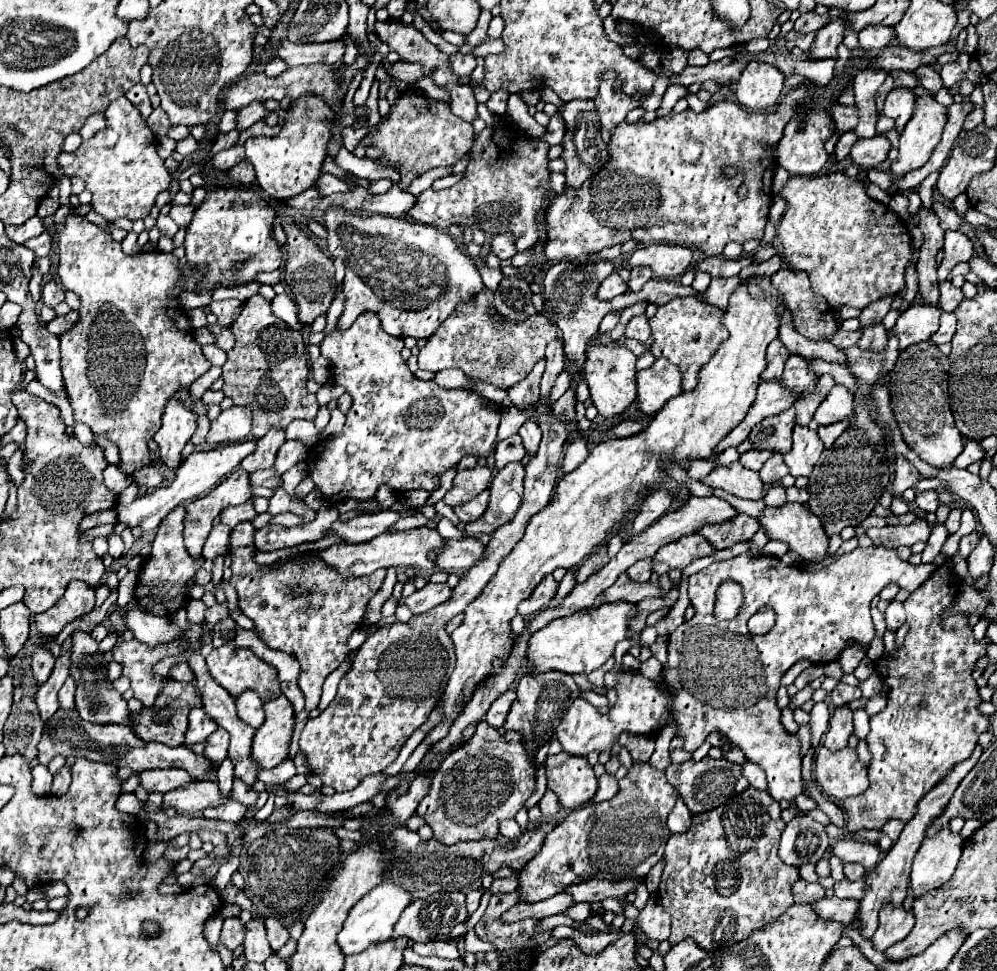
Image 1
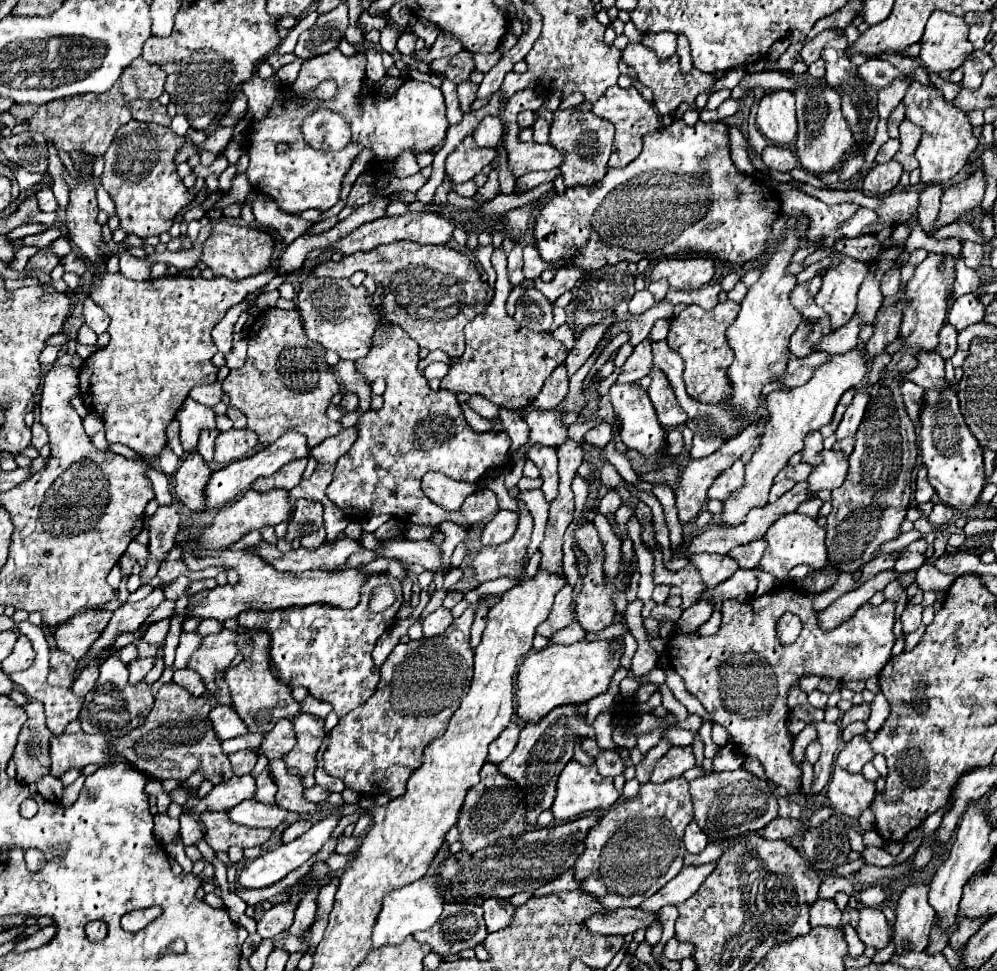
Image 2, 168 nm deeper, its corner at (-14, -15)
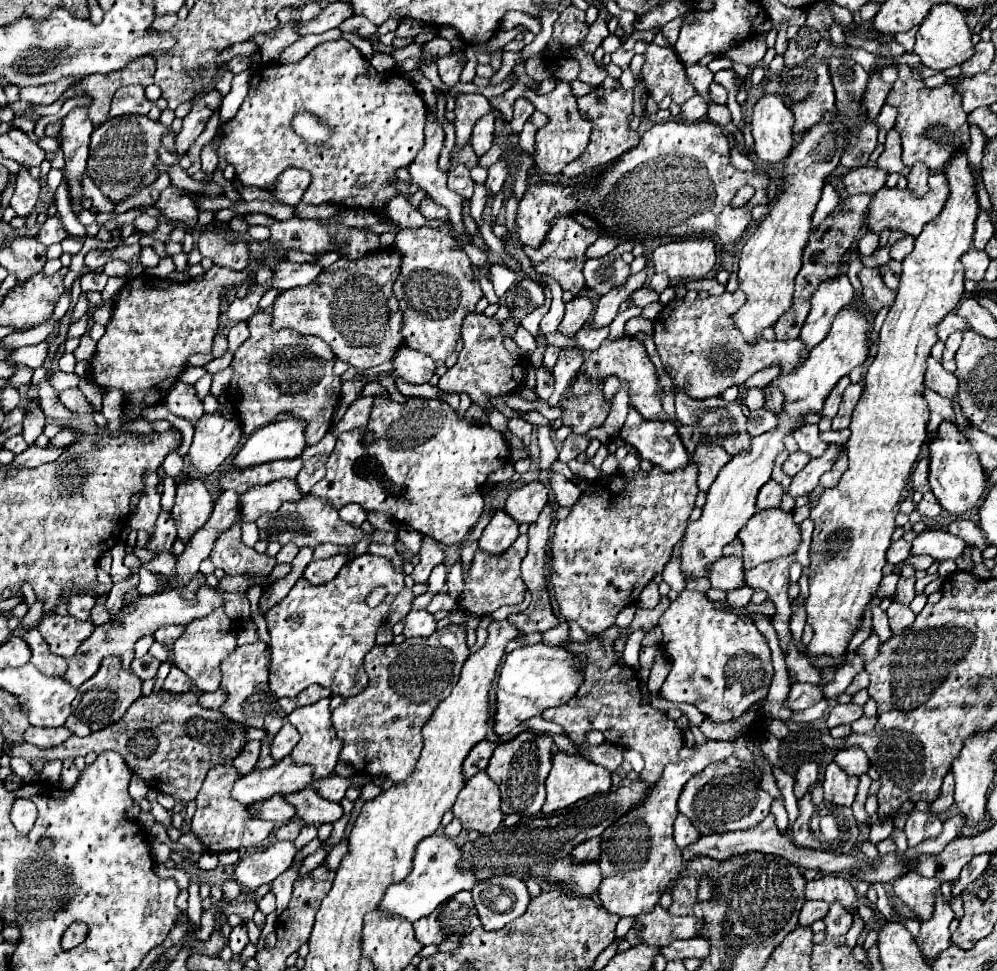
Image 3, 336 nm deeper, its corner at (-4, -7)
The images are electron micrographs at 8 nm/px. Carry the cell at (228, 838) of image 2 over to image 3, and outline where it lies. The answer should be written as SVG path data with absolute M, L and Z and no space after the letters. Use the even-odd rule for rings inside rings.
M219 764L213 766L203 782L203 788L199 790L197 796L197 812L193 818L193 834L197 834L197 838L201 840L201 844L211 850L213 854L221 854L221 852L229 852L229 850L239 850L239 848L261 848L263 840L271 834L271 830L275 828L275 824L269 824L261 818L253 818L247 810L247 806L243 806L241 802L237 802L231 796L231 786L235 784L235 780L239 780L241 774L237 772L237 768L233 768L233 764Z

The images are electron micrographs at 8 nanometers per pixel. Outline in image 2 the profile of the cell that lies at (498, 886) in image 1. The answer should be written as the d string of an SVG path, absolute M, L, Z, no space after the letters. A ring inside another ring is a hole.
M571 870L561 874L559 878L555 878L551 884L545 884L543 888L537 888L533 896L545 896L545 894L553 894L553 892L561 892L561 890L577 890L579 884L573 880Z

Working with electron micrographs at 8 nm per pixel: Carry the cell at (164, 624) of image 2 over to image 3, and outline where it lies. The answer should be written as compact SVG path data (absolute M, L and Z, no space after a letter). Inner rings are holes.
M167 626L167 628L161 628L155 632L155 640L159 644L163 644L165 648L173 648L175 640L183 634L183 626Z

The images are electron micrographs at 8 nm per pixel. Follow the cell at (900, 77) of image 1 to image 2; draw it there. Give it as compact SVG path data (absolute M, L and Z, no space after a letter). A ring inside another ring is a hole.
M911 82L903 102L907 108L907 118L923 128L923 136L915 152L915 158L919 160L919 168L921 168L921 182L923 184L947 182L965 166L967 156L977 146L977 138L971 134L971 124L967 120L967 114L955 108L953 104L945 102L941 90L923 86L919 82Z

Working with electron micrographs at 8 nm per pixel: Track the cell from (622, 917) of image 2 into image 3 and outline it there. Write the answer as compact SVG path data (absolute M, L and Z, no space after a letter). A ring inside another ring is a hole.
M657 906L649 914L641 914L635 920L643 924L643 942L659 948L669 946L675 940L695 938L699 934L699 928L703 926L703 920L697 916L673 916L665 912L661 906Z

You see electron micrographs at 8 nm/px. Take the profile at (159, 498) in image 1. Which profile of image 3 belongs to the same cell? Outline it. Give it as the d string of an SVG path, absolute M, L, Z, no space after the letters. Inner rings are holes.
M287 418L259 428L233 458L235 468L249 468L279 458L299 458L305 450L305 420Z

